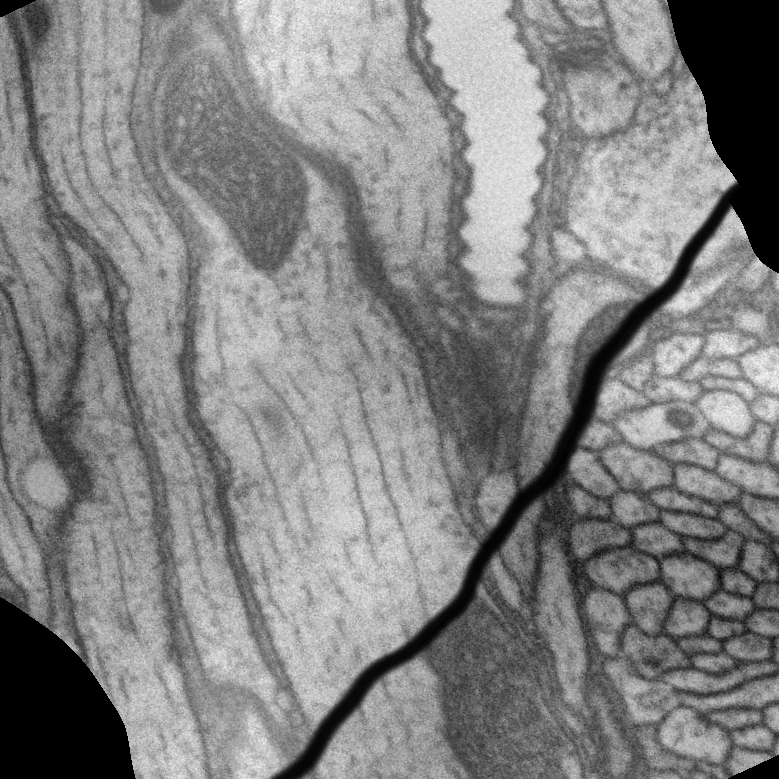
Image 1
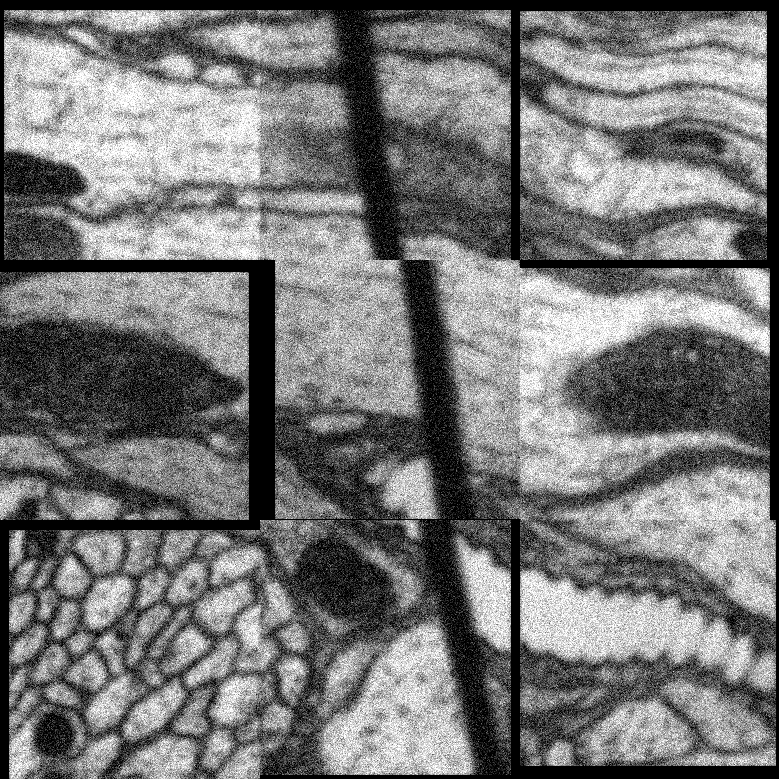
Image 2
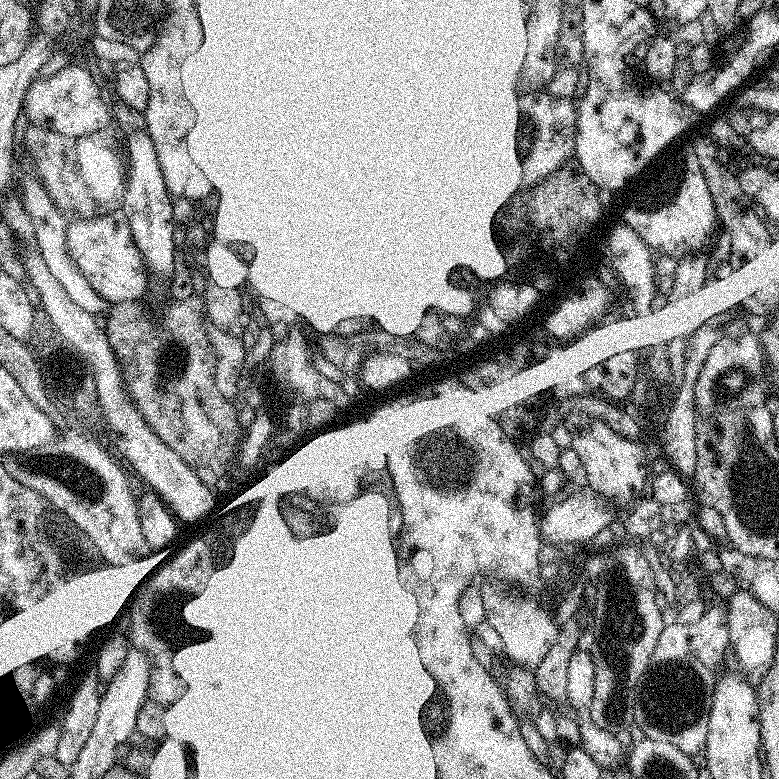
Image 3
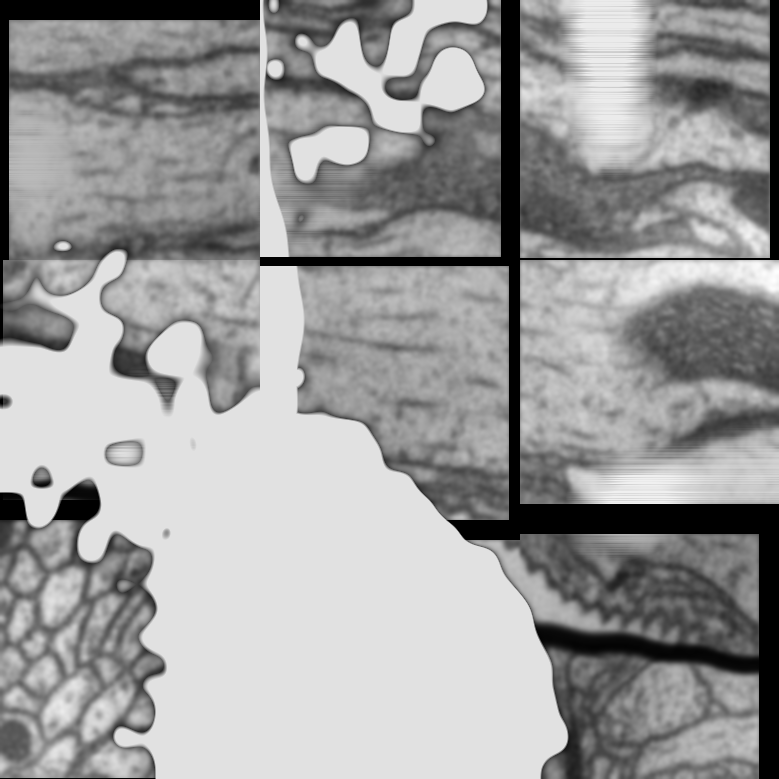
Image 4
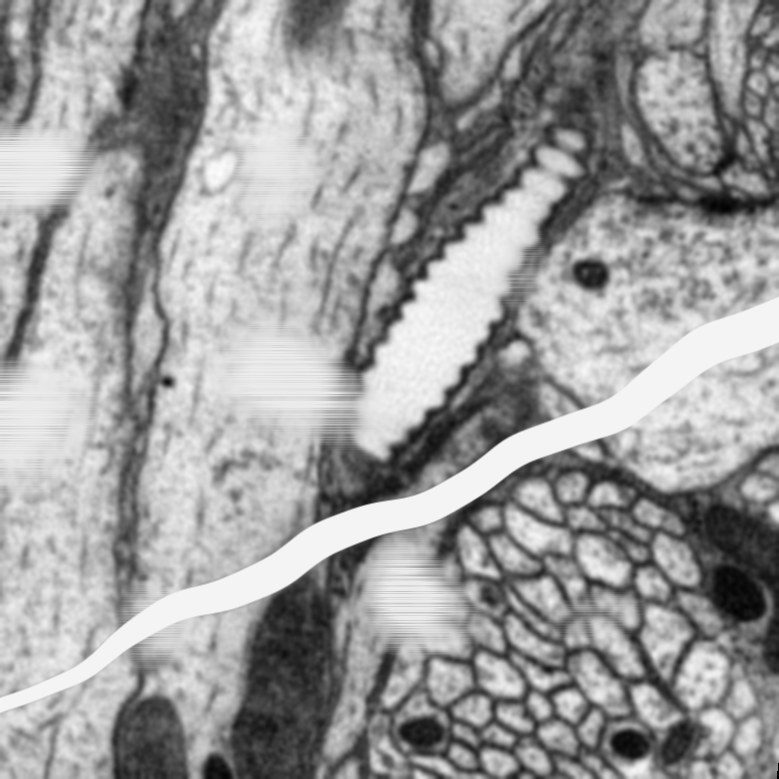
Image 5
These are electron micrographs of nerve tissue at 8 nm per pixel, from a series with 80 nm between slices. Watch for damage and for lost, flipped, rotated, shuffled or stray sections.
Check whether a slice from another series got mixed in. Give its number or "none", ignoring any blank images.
3

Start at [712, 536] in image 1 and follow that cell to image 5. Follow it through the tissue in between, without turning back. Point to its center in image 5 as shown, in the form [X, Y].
[551, 654]

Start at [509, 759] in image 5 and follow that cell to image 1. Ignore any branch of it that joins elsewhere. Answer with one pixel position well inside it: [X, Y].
[749, 648]

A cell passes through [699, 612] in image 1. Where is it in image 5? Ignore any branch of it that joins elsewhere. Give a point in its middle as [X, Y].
[476, 709]

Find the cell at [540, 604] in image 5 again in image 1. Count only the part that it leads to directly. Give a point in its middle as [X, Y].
[705, 484]

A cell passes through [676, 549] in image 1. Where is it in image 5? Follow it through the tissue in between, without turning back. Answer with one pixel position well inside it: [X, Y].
[485, 632]

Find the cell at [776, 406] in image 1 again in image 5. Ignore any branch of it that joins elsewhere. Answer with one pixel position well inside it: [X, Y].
[648, 583]

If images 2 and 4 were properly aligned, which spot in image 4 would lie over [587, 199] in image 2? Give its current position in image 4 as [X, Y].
[587, 163]

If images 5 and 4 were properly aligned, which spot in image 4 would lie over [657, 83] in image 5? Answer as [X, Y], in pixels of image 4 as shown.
[674, 673]

